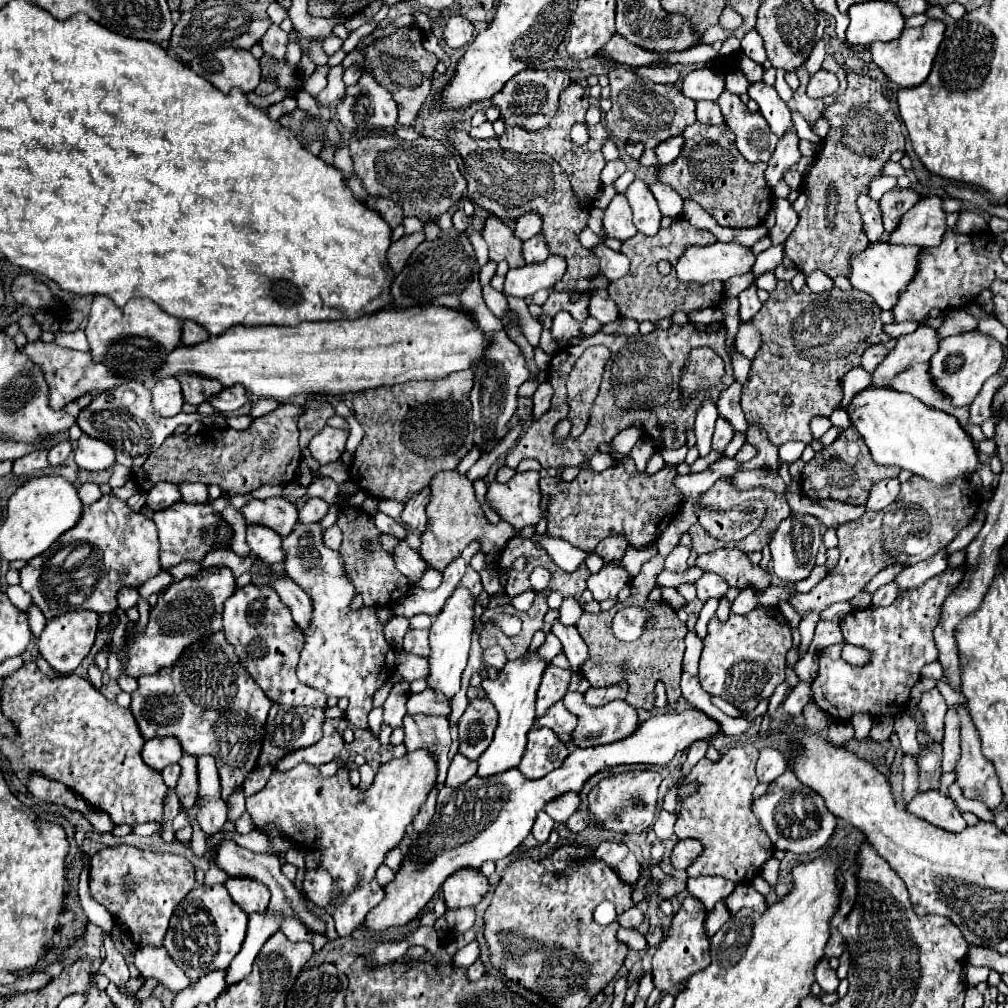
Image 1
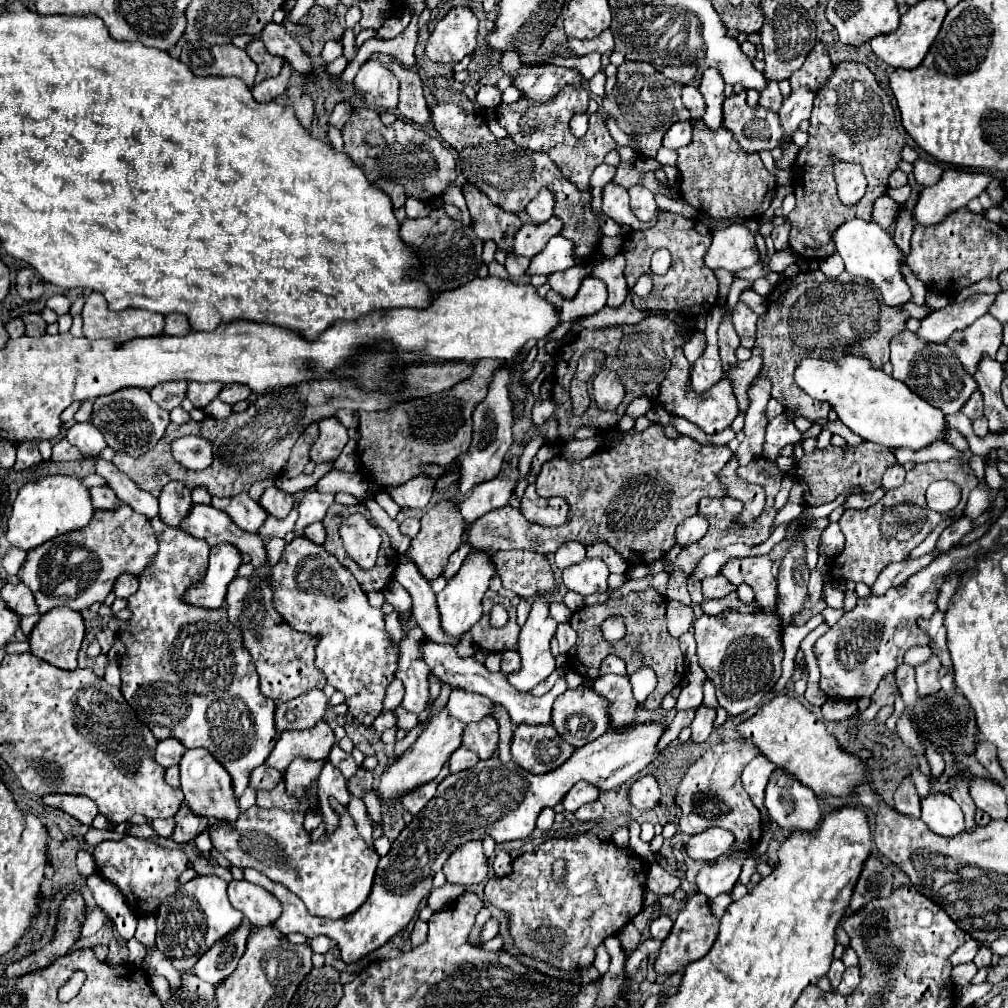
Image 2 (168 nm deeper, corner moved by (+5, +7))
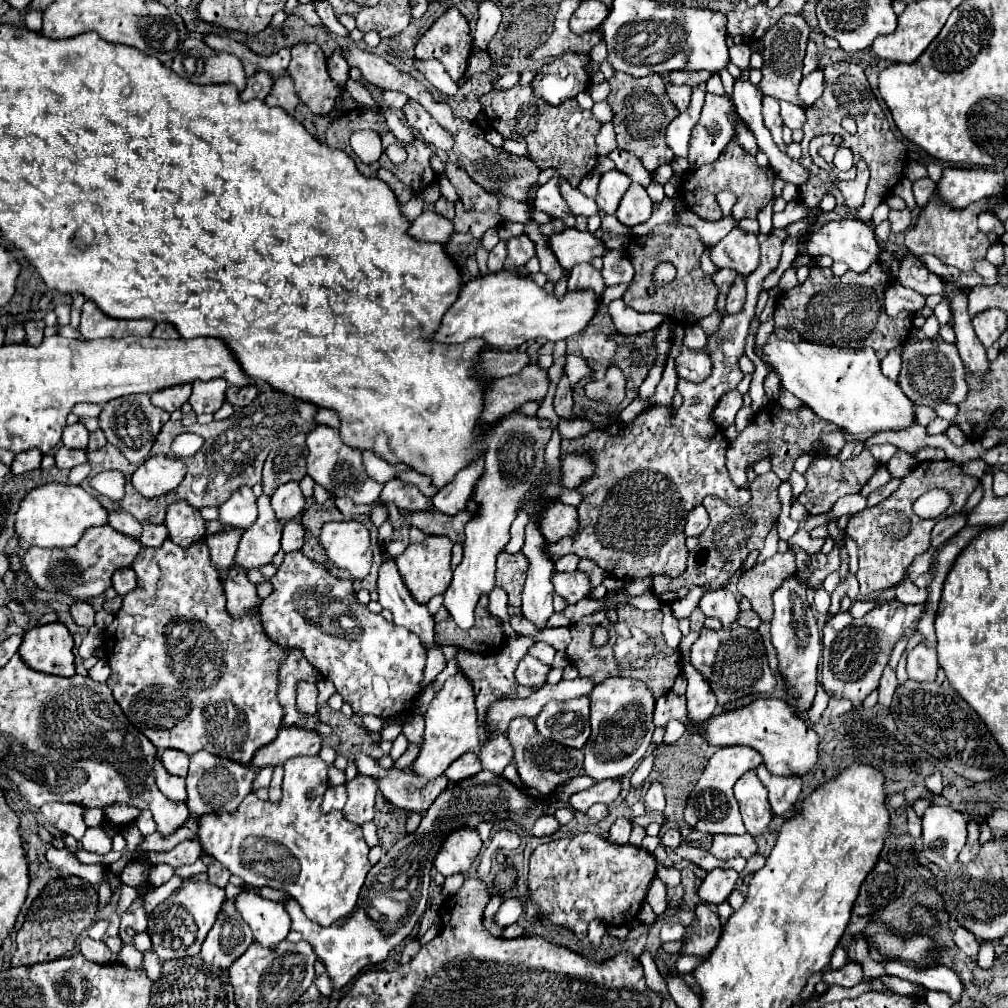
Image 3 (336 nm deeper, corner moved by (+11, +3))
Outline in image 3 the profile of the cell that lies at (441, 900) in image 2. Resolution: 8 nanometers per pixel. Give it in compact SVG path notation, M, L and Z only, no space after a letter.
M451 874L451 878L445 878L445 884L443 884L443 890L445 890L445 896L449 898L449 896L453 896L459 888L461 888L461 884L463 884L463 874Z

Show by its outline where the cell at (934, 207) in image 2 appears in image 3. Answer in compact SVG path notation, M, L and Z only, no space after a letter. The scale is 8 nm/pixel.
M947 166L937 184L937 194L953 208L965 208L987 196L995 196L1005 188L1005 174L985 168Z

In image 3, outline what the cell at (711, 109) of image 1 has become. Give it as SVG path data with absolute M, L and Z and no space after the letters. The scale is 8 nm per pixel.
M667 84L667 98L669 98L679 110L685 110L685 106L689 104L689 98L691 98L691 88L689 88L689 86Z

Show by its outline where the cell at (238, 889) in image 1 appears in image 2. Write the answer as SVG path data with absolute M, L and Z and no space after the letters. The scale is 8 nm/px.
M231 880L227 892L229 902L241 910L253 926L271 926L273 920L281 914L279 902L257 884L251 884L247 880Z

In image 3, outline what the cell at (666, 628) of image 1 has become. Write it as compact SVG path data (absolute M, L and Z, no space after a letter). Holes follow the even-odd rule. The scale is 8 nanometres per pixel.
M625 606L625 610L619 610L617 614L619 616L617 616L615 626L609 622L609 618L605 614L585 616L581 620L581 624L571 626L573 640L567 646L567 654L569 654L571 664L579 670L579 676L585 676L585 678L593 680L595 684L601 684L601 680L611 678L611 676L629 676L629 678L643 680L653 690L655 698L661 698L663 694L667 694L671 690L675 678L681 674L681 654L679 654L679 650L669 648L665 644L665 640L663 640L663 634L661 634L661 618L663 618L663 614L659 610L641 612L641 610L633 608L633 606ZM595 626L605 626L611 632L611 642L609 644L605 644L601 648L591 646ZM623 630L633 630L633 654L615 654L617 634L623 632Z

